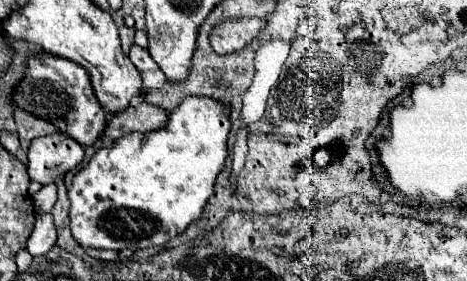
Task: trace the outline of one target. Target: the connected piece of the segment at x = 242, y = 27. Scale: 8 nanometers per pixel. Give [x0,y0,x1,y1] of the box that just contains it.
[211,17,267,55]

